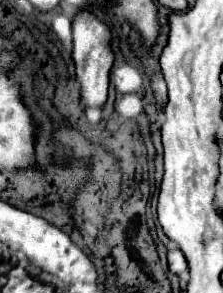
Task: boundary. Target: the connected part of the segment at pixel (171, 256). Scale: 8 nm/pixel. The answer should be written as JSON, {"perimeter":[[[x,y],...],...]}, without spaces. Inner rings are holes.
{"perimeter":[[[169,249],[167,251],[168,267],[169,270],[180,275],[181,273],[188,271],[188,263],[182,251],[179,249]]]}

